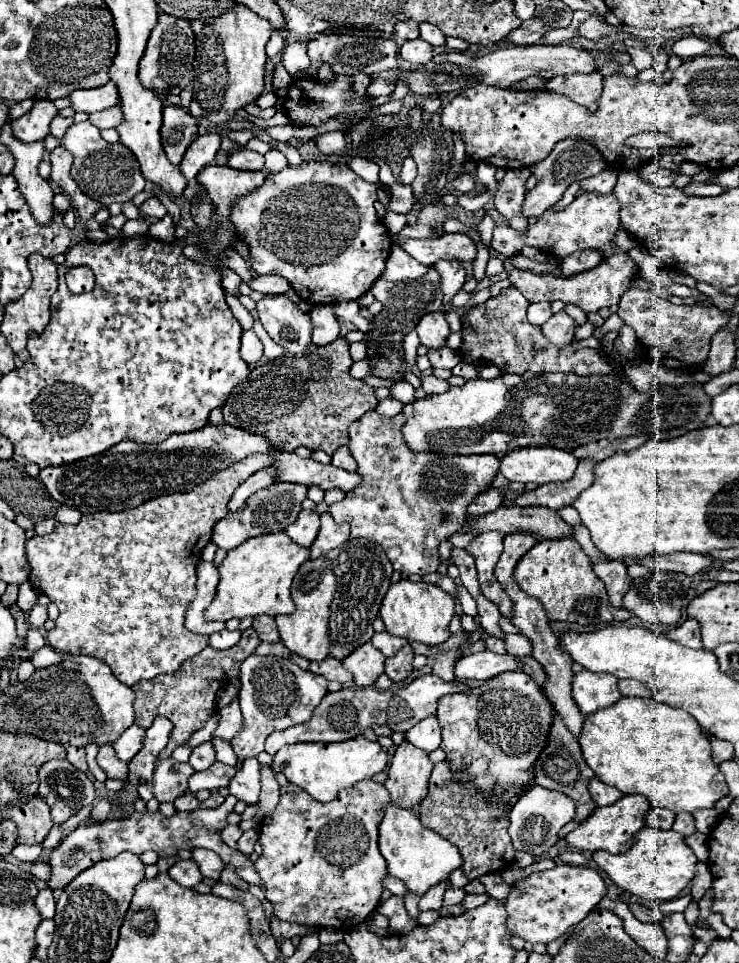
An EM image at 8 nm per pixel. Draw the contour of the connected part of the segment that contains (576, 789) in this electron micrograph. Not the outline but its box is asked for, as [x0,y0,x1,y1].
[535,715,595,821]

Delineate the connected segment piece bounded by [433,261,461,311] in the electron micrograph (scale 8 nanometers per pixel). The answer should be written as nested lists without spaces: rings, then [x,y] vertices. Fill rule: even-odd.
[[[437,261],[433,267],[437,269],[439,277],[441,277],[441,291],[443,291],[443,309],[451,311],[453,307],[449,305],[449,301],[455,295],[455,265],[461,265],[457,261]]]

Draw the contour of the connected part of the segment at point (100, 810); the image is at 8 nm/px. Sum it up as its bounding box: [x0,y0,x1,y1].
[91,799,113,821]

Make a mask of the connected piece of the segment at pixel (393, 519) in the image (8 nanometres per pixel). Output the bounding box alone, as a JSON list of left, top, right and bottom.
[329,411,499,575]

